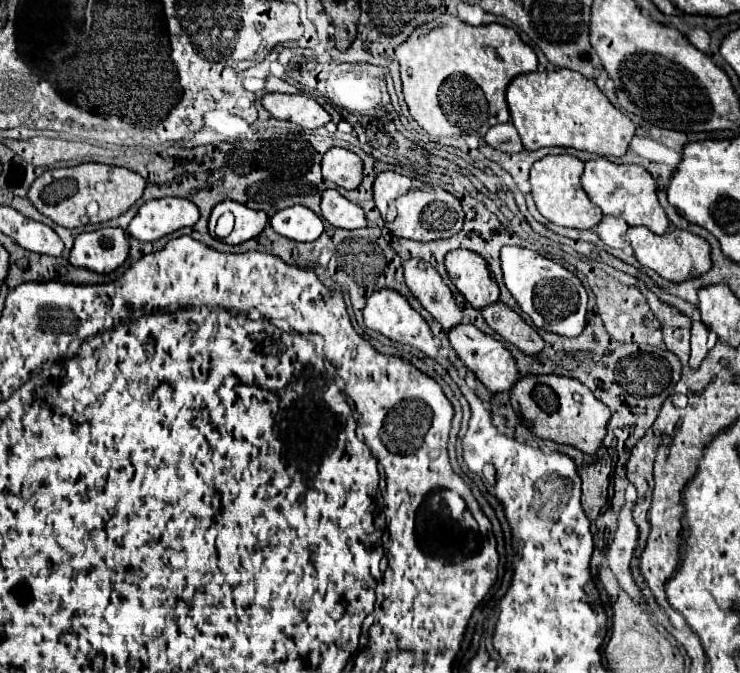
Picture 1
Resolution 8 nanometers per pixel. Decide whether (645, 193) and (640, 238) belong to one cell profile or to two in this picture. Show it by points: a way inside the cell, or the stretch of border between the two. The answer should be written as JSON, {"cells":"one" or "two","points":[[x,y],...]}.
{"cells":"two","points":[[630,226],[647,227],[647,229],[650,229],[653,233],[655,233],[655,235],[664,235],[669,230]]}

